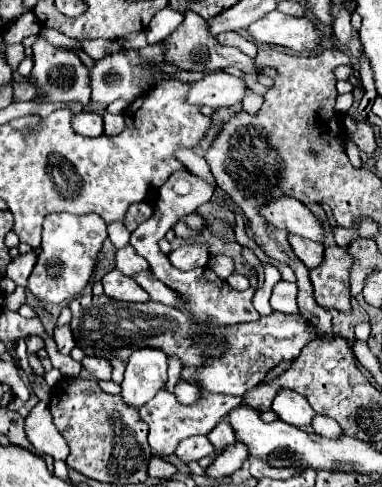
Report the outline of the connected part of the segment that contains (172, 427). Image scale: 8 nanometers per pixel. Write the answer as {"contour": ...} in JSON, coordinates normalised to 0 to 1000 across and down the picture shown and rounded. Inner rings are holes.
{"contour":[[[411,805],[411,813],[385,825],[364,850],[374,858],[374,867],[385,867],[390,875],[390,916],[401,924],[401,932],[414,936],[432,936],[432,932],[453,932],[463,922],[466,912],[500,895],[542,893],[542,887],[552,887],[552,879],[563,879],[563,871],[599,846],[610,842],[615,834],[626,834],[631,817],[605,817],[605,813],[584,813],[584,809],[547,809],[547,805],[531,805],[531,817],[500,834],[479,834],[463,825],[463,817],[442,805]]]}

